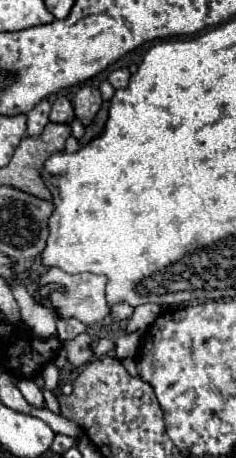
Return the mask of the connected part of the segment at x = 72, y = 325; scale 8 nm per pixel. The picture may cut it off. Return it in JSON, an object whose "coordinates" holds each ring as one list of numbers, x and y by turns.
{"coordinates":[[53,310,53,316,55,316,55,322,57,322,57,332,59,332,61,340,75,338,77,334,81,334,81,332,85,332,85,330,89,328,87,324,83,324,83,322,77,320,77,318,67,318,67,320,63,320,55,310]]}

